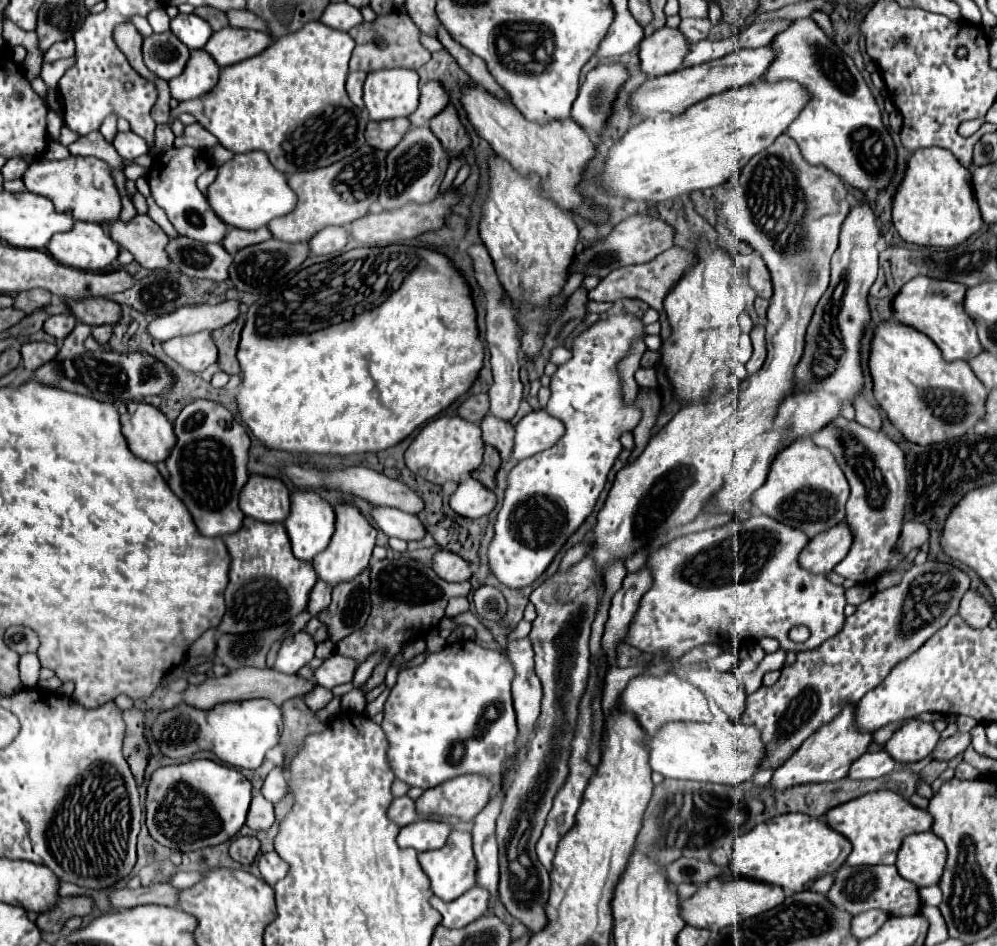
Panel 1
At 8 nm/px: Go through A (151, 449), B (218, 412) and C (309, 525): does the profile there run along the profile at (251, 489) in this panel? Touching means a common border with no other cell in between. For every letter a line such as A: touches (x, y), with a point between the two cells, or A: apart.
A: apart
B: touches (238, 497)
C: touches (290, 509)

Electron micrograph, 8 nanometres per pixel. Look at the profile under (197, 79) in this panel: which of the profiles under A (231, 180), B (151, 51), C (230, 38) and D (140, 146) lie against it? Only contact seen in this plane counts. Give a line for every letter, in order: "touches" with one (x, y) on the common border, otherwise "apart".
A: apart
B: touches (183, 68)
C: touches (212, 58)
D: apart

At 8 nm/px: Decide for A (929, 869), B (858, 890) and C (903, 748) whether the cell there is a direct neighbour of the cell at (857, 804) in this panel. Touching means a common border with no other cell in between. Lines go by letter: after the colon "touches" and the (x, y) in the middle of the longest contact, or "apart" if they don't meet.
A: touches (903, 840)
B: touches (869, 865)
C: apart

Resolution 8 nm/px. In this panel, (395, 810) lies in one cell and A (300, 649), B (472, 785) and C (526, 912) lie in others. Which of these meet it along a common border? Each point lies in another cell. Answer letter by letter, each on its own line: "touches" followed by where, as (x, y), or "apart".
A: apart
B: touches (416, 810)
C: apart

